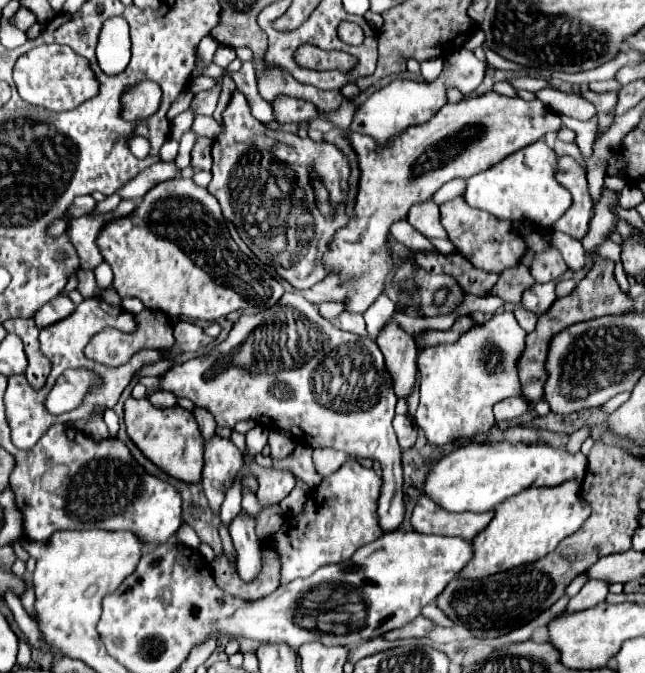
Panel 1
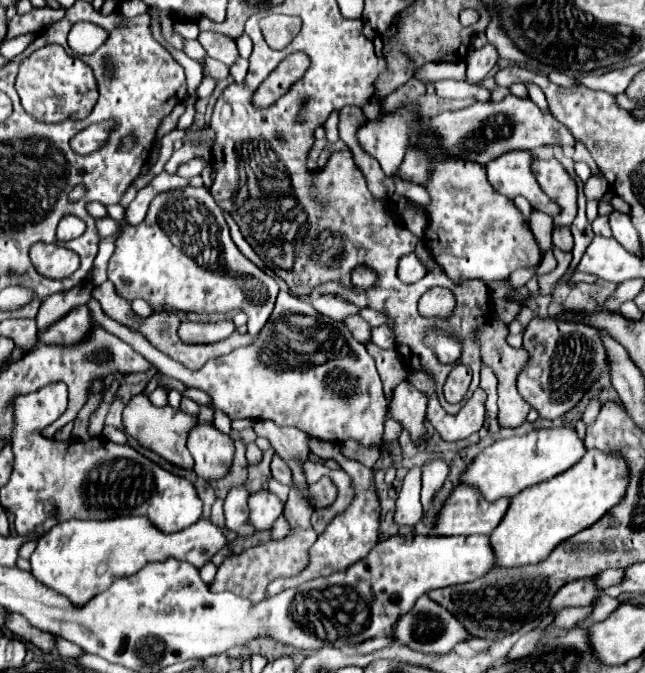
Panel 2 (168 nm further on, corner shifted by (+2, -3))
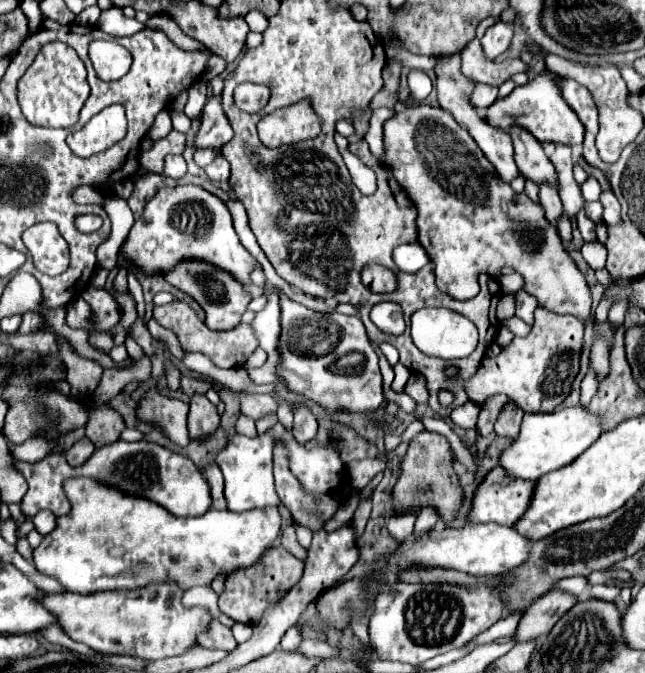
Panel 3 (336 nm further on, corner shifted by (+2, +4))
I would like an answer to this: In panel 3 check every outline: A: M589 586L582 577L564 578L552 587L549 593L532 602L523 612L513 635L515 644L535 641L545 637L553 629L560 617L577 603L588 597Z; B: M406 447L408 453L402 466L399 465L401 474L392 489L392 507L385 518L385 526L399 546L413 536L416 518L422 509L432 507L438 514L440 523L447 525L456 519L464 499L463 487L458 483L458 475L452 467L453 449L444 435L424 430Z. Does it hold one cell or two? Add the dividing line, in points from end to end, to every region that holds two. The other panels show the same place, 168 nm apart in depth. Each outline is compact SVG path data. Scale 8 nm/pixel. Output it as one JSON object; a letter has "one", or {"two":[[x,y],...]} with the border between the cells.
{"A":{"two":[[552,590],[562,590],[572,594],[577,599]]},"B":{"two":[[417,515],[409,511],[387,517]]}}

